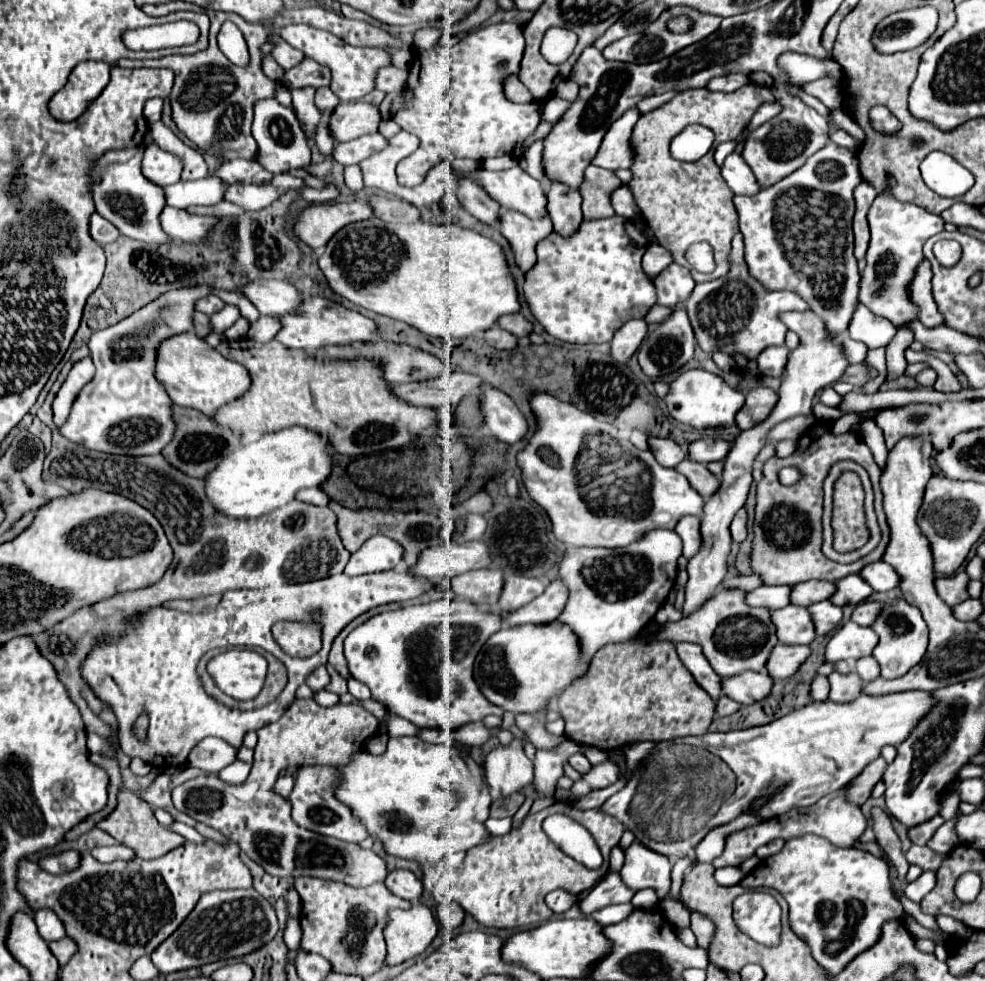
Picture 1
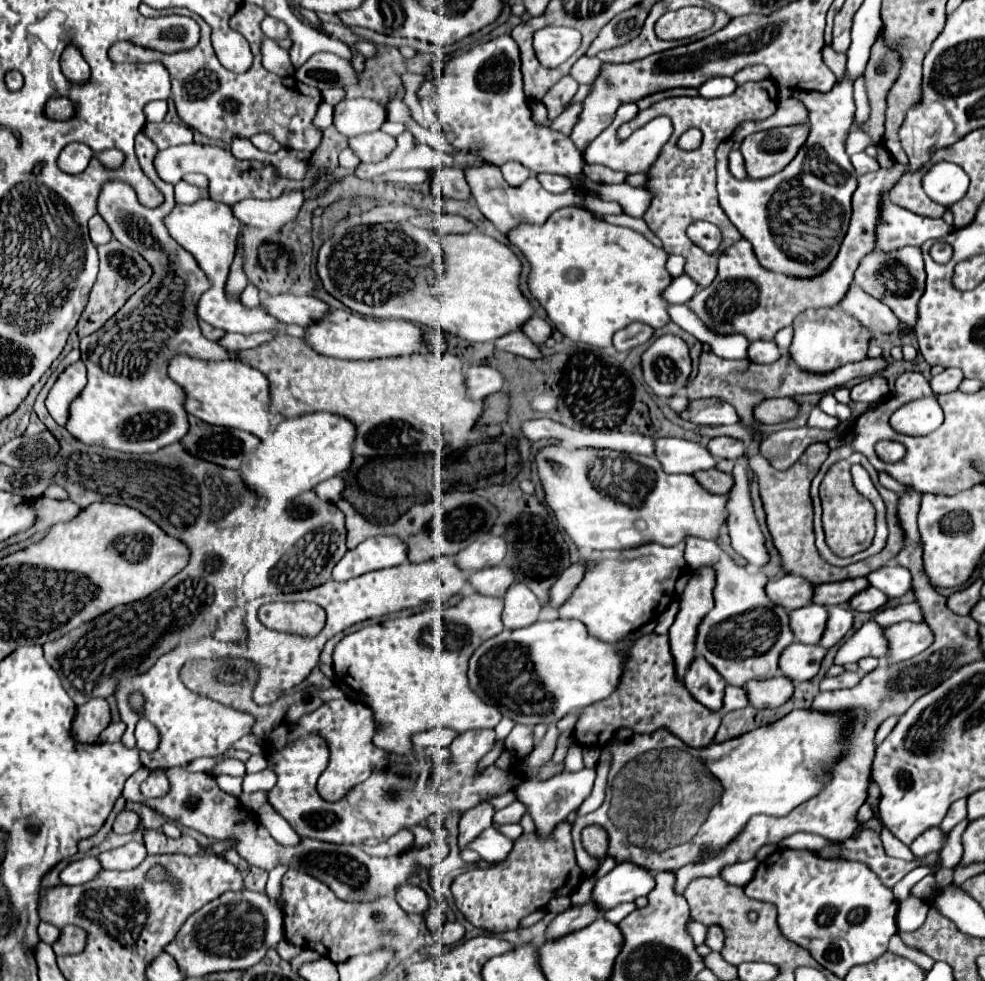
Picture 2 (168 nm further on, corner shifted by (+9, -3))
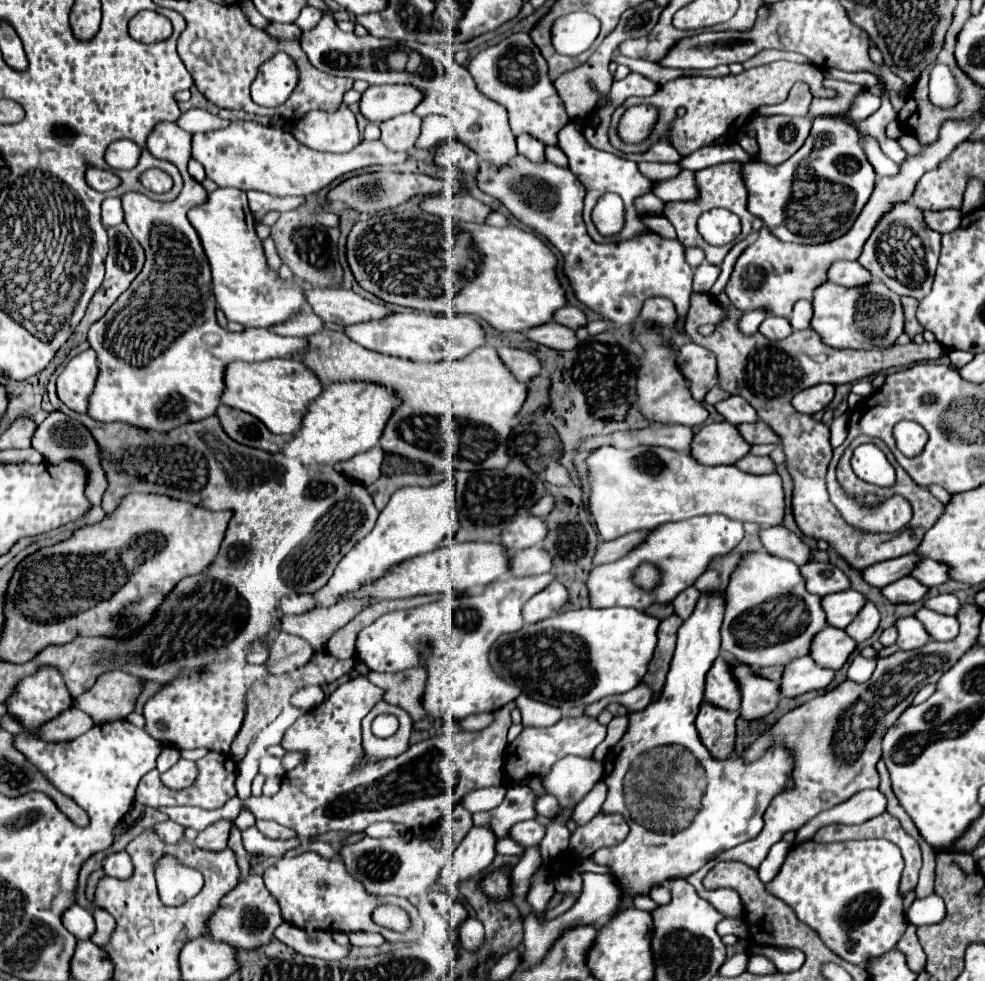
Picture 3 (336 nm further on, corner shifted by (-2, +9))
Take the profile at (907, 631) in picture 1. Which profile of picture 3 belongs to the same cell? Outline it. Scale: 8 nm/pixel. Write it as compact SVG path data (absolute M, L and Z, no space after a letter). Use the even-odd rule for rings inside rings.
M921 608L915 614L927 628L927 632L931 634L933 640L953 640L959 632L959 622L955 616L947 616L947 614L939 614L933 612L929 608Z

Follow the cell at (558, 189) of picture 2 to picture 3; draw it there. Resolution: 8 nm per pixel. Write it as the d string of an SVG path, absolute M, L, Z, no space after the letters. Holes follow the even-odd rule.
M547 146L545 148L545 158L551 160L557 166L567 166L567 156L559 146Z

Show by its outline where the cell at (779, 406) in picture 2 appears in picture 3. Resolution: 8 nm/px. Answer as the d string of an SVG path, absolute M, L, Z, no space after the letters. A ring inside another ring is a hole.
M817 384L817 386L811 386L803 392L799 392L791 404L795 406L797 412L817 414L817 412L823 412L831 404L833 396L835 396L833 384Z

